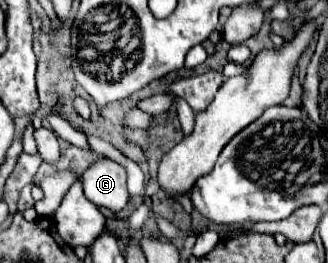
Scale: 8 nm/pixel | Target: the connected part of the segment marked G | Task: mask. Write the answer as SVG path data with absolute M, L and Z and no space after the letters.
M98 159L90 165L84 175L84 195L98 207L106 207L112 213L120 213L128 201L130 193L126 189L126 169L112 159Z

